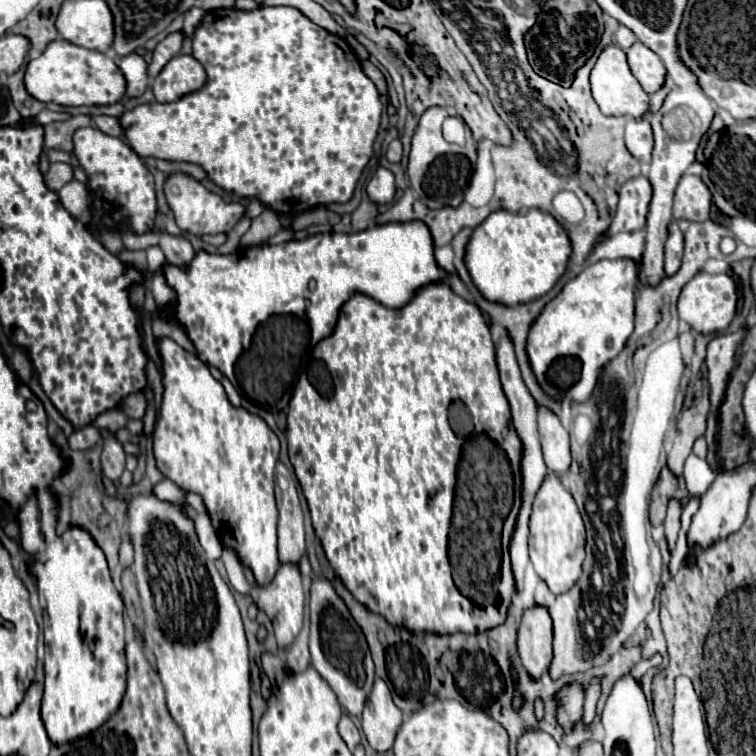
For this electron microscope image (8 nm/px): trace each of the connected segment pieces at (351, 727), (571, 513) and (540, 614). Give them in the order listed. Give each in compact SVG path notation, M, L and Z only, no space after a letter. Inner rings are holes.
M343 714L339 720L339 734L341 734L343 742L347 744L347 748L355 750L355 746L359 744L359 730L355 728L355 724L351 722L351 718L347 714Z
M553 472L545 476L541 488L535 494L529 530L529 558L535 572L547 582L551 592L561 594L569 590L569 586L573 586L581 574L581 564L585 558L585 526L573 496L561 486Z
M531 606L523 612L519 634L517 634L517 652L533 678L539 678L551 664L553 652L553 624L545 606Z

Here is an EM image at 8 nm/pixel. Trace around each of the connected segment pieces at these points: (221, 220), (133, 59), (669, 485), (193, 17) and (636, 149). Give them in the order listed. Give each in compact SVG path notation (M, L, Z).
M173 174L167 178L165 196L167 196L167 202L173 210L173 214L175 214L177 226L189 234L195 234L195 236L229 232L245 212L245 208L239 202L229 202L229 204L223 202L221 196L209 192L205 186L201 186L197 180L189 178L185 174Z
M129 54L125 58L119 58L117 66L121 68L123 76L127 78L125 98L139 98L145 92L145 88L149 86L145 60L139 54Z
M663 468L655 488L653 488L653 498L651 498L651 520L663 520L665 508L669 498L683 498L685 496L685 486L679 478L673 478L667 468Z
M191 8L187 14L185 14L185 24L183 24L183 30L185 30L185 34L187 36L191 36L193 34L193 30L195 30L195 26L199 26L199 22L201 22L201 18L203 18L203 10L197 10L197 8Z
M643 116L639 120L627 118L625 126L625 144L629 152L643 164L649 164L651 150L653 150L653 132L649 120Z

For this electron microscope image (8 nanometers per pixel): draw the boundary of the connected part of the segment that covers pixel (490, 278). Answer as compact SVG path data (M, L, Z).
M537 208L527 214L497 210L473 230L465 248L465 266L483 298L503 306L517 306L547 294L563 276L569 254L569 236L551 214Z

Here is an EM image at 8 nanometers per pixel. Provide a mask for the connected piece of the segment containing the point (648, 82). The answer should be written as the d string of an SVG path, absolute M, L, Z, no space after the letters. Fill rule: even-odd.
M635 42L629 50L627 50L627 62L629 68L633 72L633 76L639 80L641 88L651 94L657 92L663 82L665 82L665 66L661 62L661 58L649 50L645 44Z

